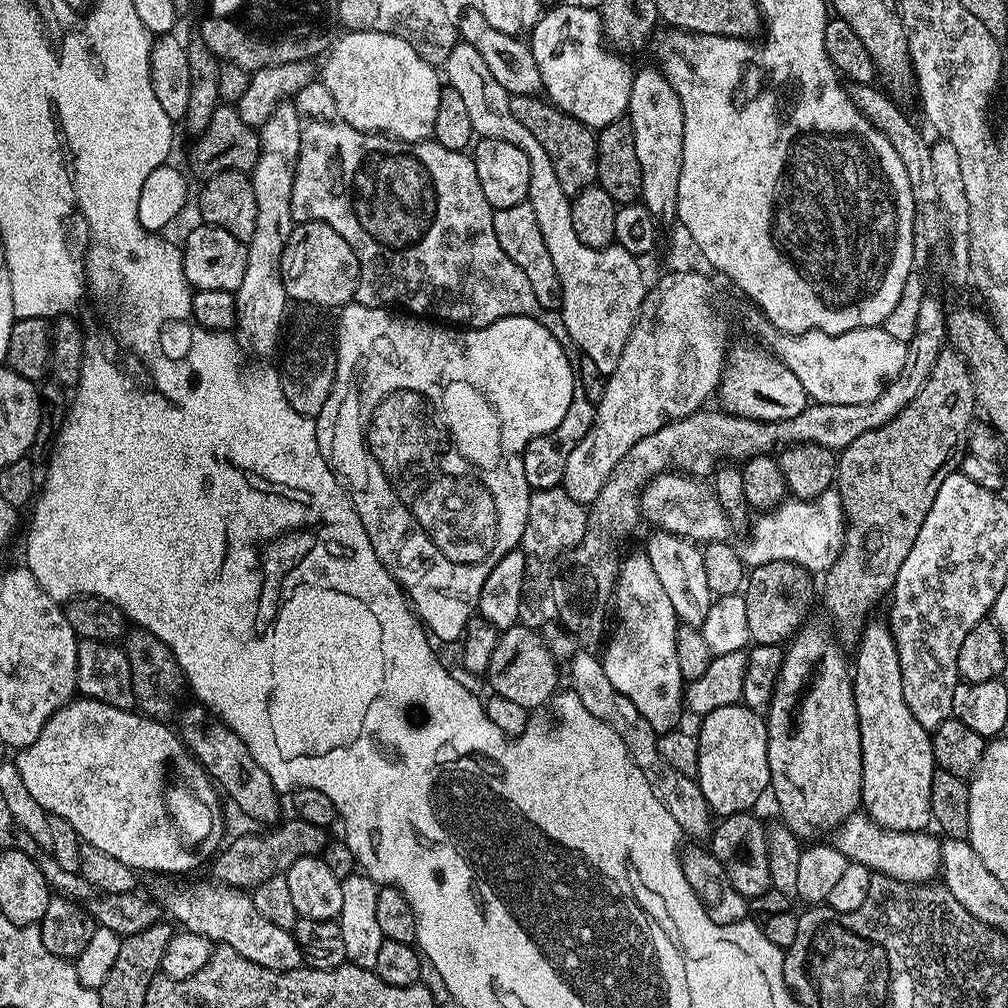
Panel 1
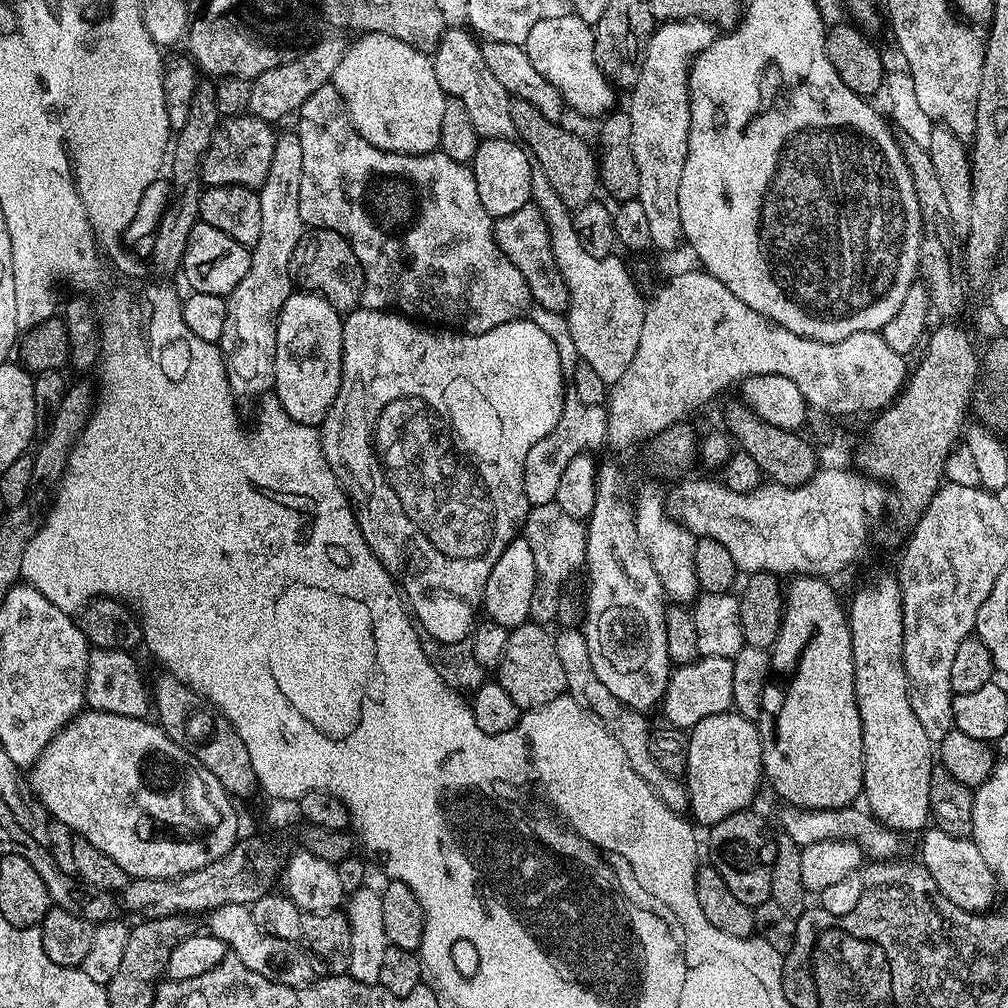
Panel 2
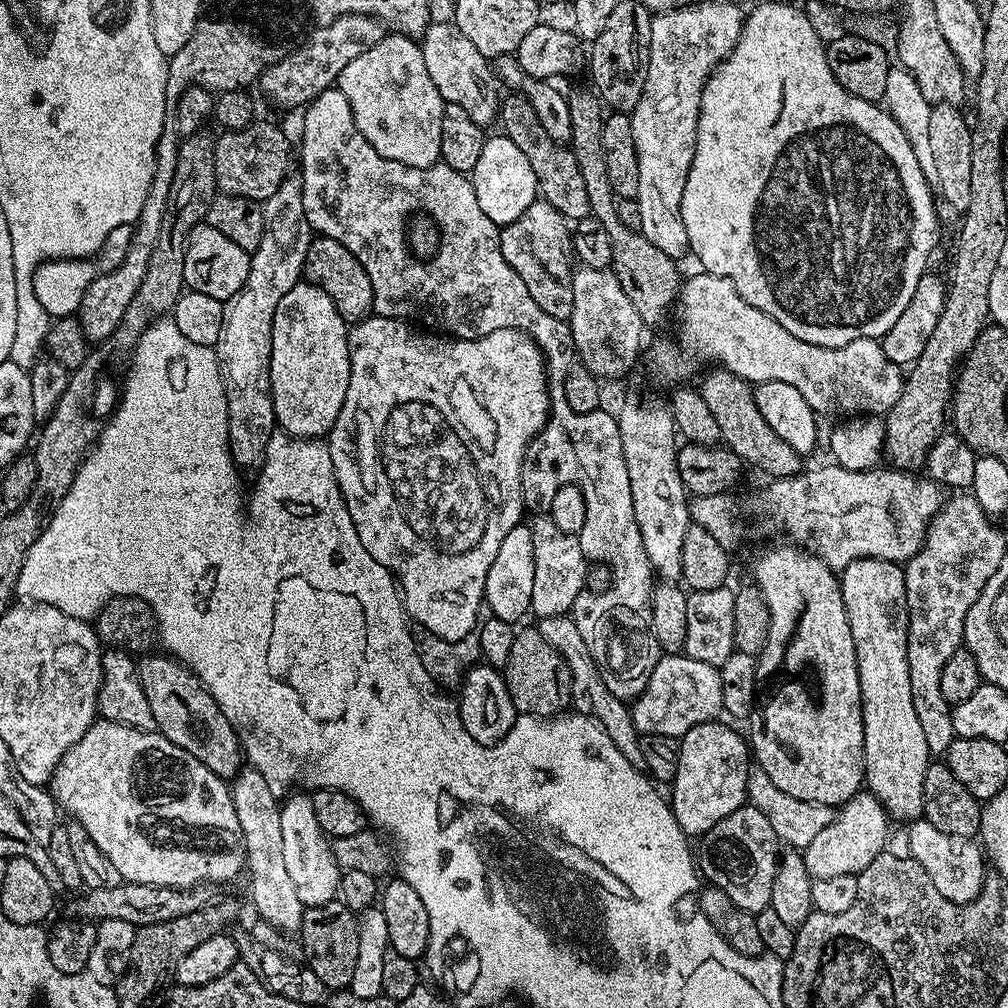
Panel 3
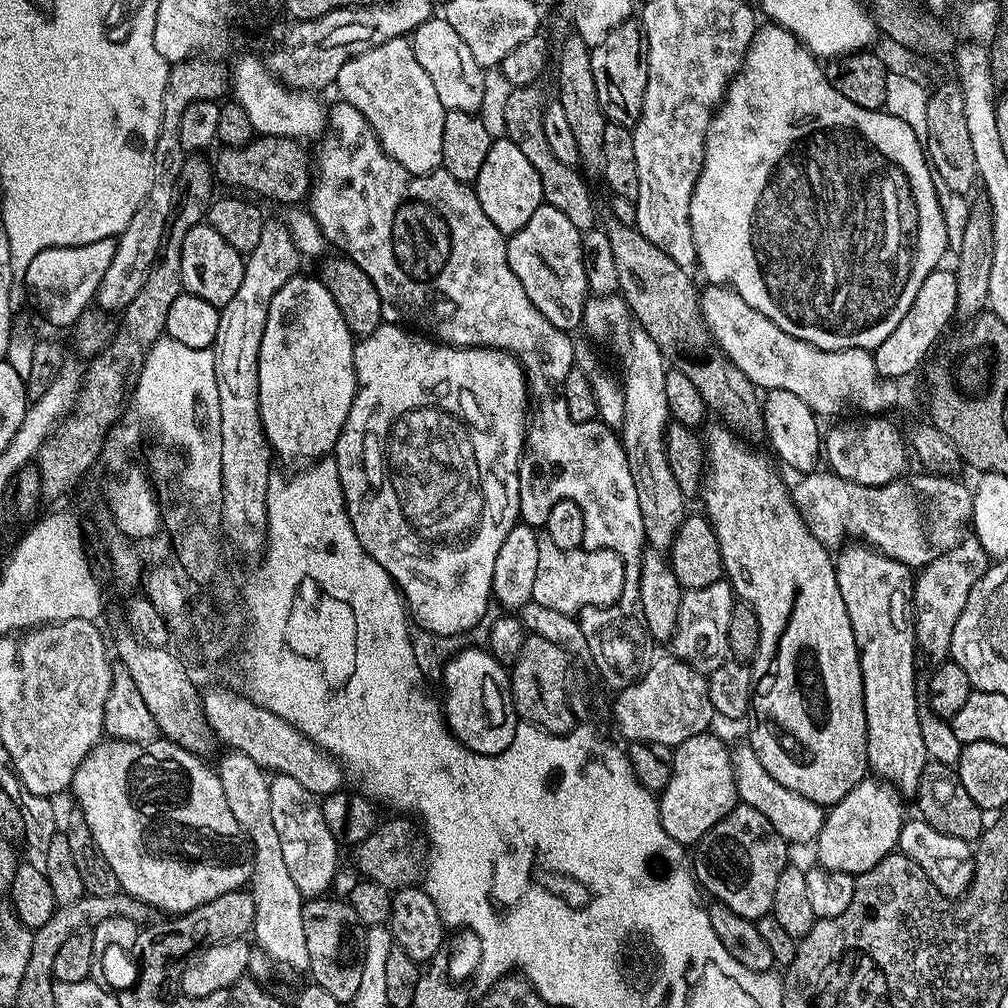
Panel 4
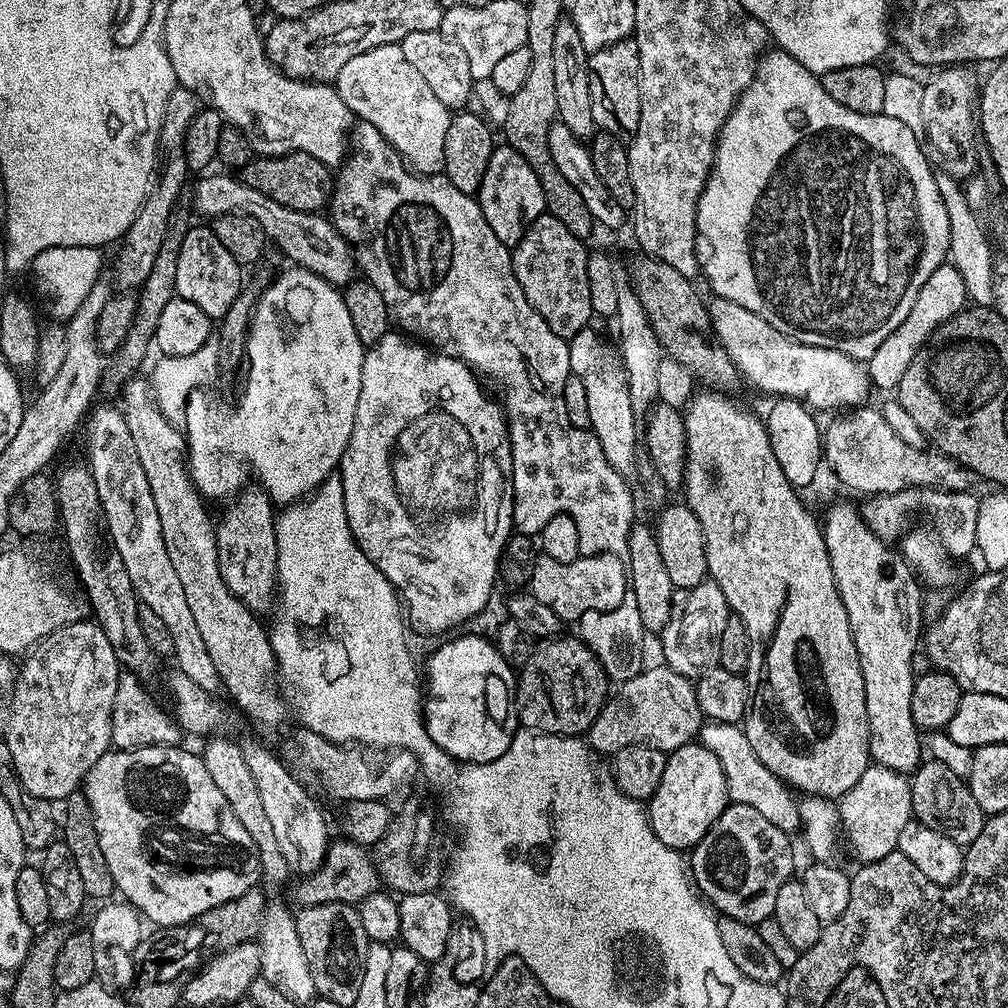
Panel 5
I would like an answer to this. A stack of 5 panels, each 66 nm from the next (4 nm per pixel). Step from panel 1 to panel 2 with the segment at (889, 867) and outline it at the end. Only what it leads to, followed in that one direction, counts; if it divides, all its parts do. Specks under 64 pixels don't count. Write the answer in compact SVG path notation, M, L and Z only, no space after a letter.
M784 806L780 812L782 832L801 846L827 840L851 840L859 844L865 857L873 861L891 860L897 855L901 837L884 827L871 812L860 806L846 808L793 808Z

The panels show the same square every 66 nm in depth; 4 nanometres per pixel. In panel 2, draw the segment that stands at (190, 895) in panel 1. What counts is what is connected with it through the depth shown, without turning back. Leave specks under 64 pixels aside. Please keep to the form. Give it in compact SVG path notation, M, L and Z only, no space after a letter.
M222 905L210 912L207 917L207 931L214 938L223 942L225 949L236 956L254 974L262 974L271 980L278 980L281 984L299 985L304 976L304 971L310 965L310 957L303 947L290 941L271 936L255 925L251 907L245 905Z

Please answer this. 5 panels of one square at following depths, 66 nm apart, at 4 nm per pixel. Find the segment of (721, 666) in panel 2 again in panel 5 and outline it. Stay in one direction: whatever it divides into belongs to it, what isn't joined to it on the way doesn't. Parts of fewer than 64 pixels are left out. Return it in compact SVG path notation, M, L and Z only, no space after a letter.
M645 667L634 678L623 681L620 688L609 695L604 709L588 727L586 743L593 752L615 754L626 746L654 746L665 754L678 750L678 746L693 743L706 723L704 712L698 706L695 683L678 674L673 668Z

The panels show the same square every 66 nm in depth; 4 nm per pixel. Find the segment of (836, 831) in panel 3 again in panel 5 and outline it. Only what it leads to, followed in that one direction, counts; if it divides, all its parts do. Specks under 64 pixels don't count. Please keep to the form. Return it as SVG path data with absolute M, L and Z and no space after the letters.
M869 766L866 774L854 782L852 789L839 797L838 807L843 839L846 844L848 840L857 861L886 858L886 854L897 851L898 834L902 834L902 826L913 819L912 785L905 773L895 772L892 768Z

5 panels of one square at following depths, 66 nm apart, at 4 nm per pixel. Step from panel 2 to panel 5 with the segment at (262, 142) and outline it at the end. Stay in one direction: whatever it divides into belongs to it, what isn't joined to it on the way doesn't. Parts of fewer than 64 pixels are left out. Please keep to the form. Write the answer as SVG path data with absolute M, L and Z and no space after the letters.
M291 152L288 156L260 156L242 169L246 186L290 206L290 210L323 213L332 199L334 172L329 165L318 162L309 152Z

